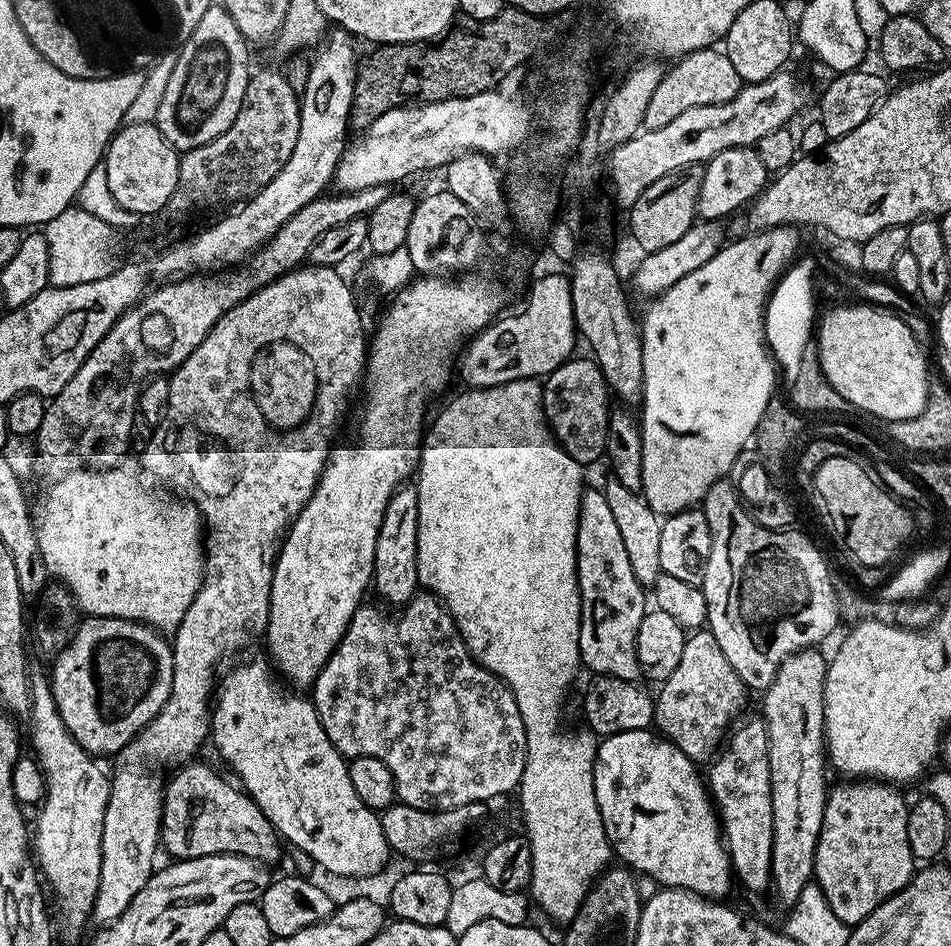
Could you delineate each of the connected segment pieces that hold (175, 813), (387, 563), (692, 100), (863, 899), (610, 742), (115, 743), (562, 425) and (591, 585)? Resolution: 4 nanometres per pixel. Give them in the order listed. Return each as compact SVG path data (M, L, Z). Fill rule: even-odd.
M188 762L177 767L171 773L172 781L167 781L164 789L164 817L160 820L160 842L163 851L168 851L172 855L169 857L176 860L203 856L245 856L258 860L265 866L272 866L280 856L280 844L282 845L282 837L276 827L266 818L266 814L262 814L262 810L247 792L235 783L227 784L210 765L196 763Z
M415 487L397 488L390 502L386 502L382 526L378 526L378 546L374 546L372 584L385 605L403 606L418 594L418 494Z
M719 47L694 50L665 71L662 82L658 82L658 90L654 90L654 98L650 98L650 104L646 106L644 128L656 128L670 122L678 118L682 110L690 110L690 106L718 106L718 102L730 102L730 98L734 98L744 85L744 79Z
M854 780L829 791L822 830L815 848L813 877L837 918L856 927L889 897L905 888L916 873L907 841L909 803L895 785Z
M655 731L605 736L596 750L594 794L598 798L598 810L602 814L608 845L621 865L641 877L644 875L657 880L657 885L666 888L685 888L705 898L724 898L728 887L734 884L732 862L728 859L712 797L696 768L694 761L682 754L678 746Z
M88 616L72 633L67 646L61 648L50 667L54 702L66 730L96 758L115 757L166 706L174 686L174 654L167 635L136 620L119 620L113 616Z
M576 359L565 360L543 381L544 417L562 450L578 463L591 466L595 460L603 461L606 456L610 389L595 359Z
M585 487L580 499L576 577L580 591L578 646L581 665L596 676L639 681L642 673L636 653L636 639L638 626L642 626L646 611L646 588L638 582L638 578L634 578L634 570L630 570L630 557L622 543L622 533L599 487Z

